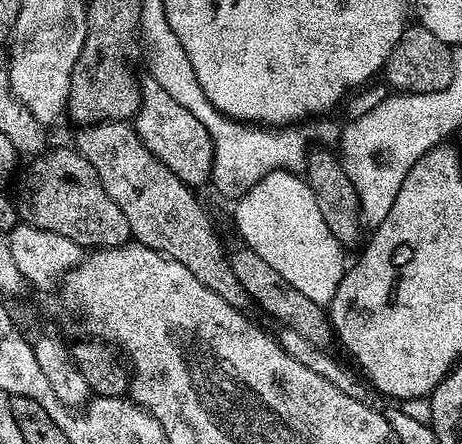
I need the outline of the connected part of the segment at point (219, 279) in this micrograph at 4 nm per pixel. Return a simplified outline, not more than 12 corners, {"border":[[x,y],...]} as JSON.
{"border":[[130,121],[78,132],[132,239],[246,307],[198,193]]}

